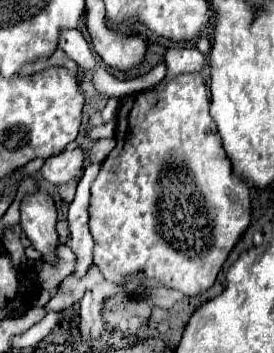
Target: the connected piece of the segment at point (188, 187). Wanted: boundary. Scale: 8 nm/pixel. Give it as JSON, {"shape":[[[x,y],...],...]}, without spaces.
{"shape":[[[192,72],[192,74],[178,74],[174,78],[166,78],[164,86],[154,88],[154,90],[144,90],[138,94],[130,94],[124,100],[120,100],[118,106],[118,116],[116,116],[116,146],[114,150],[104,158],[100,172],[96,180],[90,186],[90,206],[88,206],[88,216],[90,216],[90,232],[94,236],[94,264],[100,268],[102,276],[110,282],[120,284],[124,278],[130,278],[134,274],[144,276],[144,286],[166,286],[184,292],[186,296],[200,294],[208,290],[216,274],[220,272],[224,260],[228,258],[230,250],[236,246],[240,236],[246,232],[250,224],[250,186],[244,182],[244,178],[236,176],[232,172],[232,162],[224,152],[220,134],[216,130],[216,124],[208,112],[210,108],[210,96],[208,96],[208,86],[202,78],[202,74]]]}

